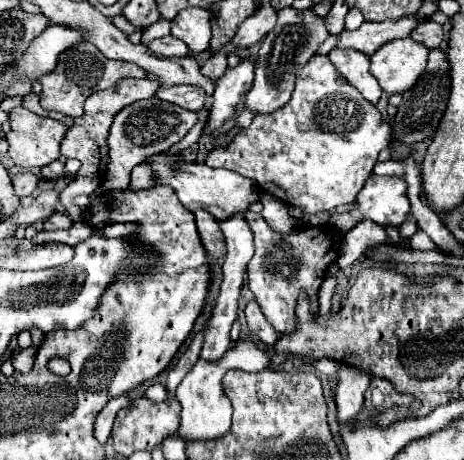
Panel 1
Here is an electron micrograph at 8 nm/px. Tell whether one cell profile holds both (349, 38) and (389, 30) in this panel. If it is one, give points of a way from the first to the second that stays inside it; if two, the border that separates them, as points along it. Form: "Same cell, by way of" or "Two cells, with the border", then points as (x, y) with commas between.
Same cell, by way of (368, 38)

